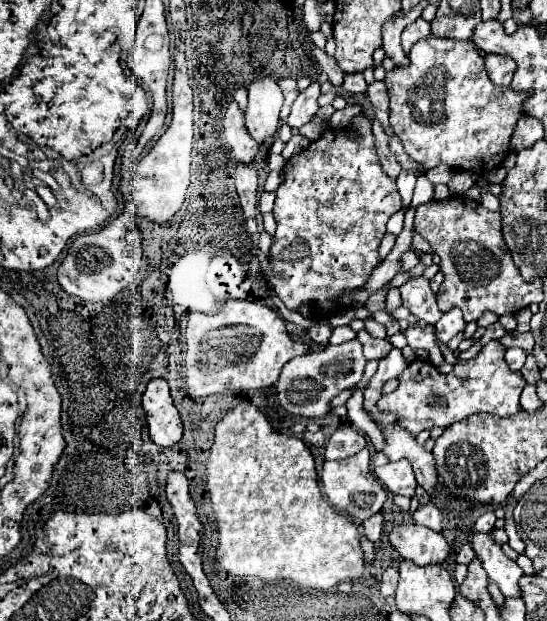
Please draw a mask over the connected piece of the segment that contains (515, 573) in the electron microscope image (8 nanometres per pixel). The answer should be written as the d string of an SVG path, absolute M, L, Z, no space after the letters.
M468 533L468 541L476 553L476 557L480 559L484 571L488 573L488 577L498 583L500 591L504 593L504 597L520 597L520 589L518 589L518 581L524 575L522 569L516 565L516 561L508 559L502 551L500 545L494 543L494 539L490 537L490 533Z

